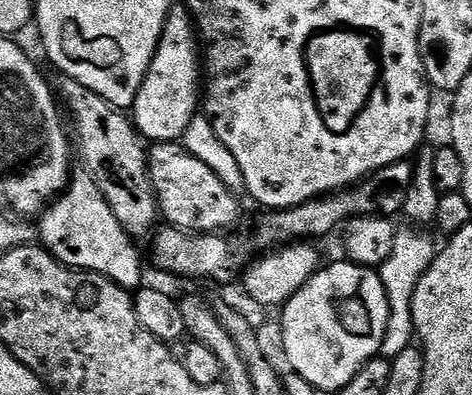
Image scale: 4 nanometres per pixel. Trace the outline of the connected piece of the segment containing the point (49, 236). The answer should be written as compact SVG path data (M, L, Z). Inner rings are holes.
M79 169L72 174L63 194L38 216L38 223L38 242L44 251L48 251L63 266L103 275L124 289L138 288L144 282L136 244L119 224L117 217L113 217L109 201L105 201L101 189L97 189L93 177L89 177L87 171Z

